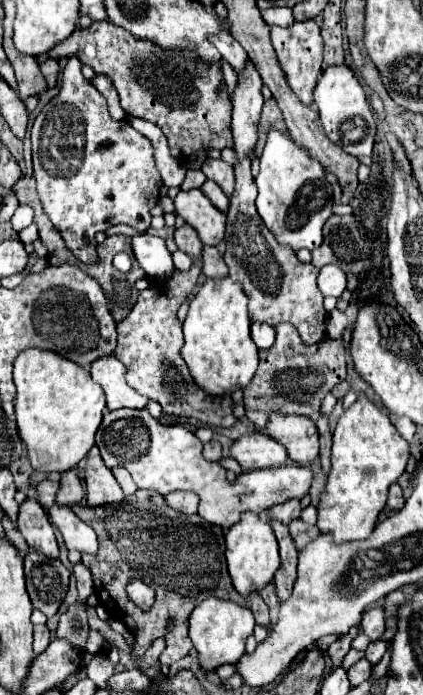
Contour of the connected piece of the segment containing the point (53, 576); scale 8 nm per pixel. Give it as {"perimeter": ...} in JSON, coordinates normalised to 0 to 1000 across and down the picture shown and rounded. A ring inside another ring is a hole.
{"perimeter":[[[85,793],[57,801],[57,822],[80,876],[123,888],[156,859],[165,822],[137,804],[113,804]]]}

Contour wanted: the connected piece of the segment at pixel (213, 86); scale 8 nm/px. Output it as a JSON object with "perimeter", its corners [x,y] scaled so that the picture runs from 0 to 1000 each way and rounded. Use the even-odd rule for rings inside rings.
{"perimeter":[[[217,30],[208,42],[184,39],[156,59],[137,62],[113,76],[95,79],[95,88],[147,85],[180,79],[194,91],[208,91],[227,105],[265,114],[288,157],[340,174],[355,174],[383,186],[397,200],[402,223],[421,232],[444,232],[459,220],[482,212],[548,212],[553,200],[544,191],[548,145],[525,131],[525,99],[520,94],[487,94],[449,76],[392,76],[355,59],[336,59],[298,42],[251,30]],[[421,145],[468,145],[459,151],[426,151]]]}

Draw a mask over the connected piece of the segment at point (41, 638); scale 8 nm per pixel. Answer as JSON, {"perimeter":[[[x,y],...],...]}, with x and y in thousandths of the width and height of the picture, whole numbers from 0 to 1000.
{"perimeter":[[[80,899],[80,940],[99,940],[113,931],[113,902],[109,899]]]}

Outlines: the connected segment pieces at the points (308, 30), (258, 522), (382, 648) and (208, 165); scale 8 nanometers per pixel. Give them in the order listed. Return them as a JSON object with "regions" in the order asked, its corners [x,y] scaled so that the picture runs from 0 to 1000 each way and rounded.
{"regions":[[[[742,27],[695,33],[686,39],[643,39],[643,65],[657,79],[657,91],[667,94],[667,102],[676,105],[676,117],[690,125],[690,131],[704,137],[704,142],[719,145],[719,151],[738,151],[738,131],[747,125],[747,117],[761,105],[761,71],[766,59],[757,50],[757,39]]],[[[577,738],[567,750],[544,758],[544,764],[534,767],[534,807],[548,842],[567,856],[591,856],[600,850],[615,850],[643,836],[652,819],[662,816],[662,801],[657,801],[652,773],[624,741]]],[[[879,922],[879,925],[870,928],[870,934],[865,934],[865,948],[870,948],[879,957],[889,957],[894,951],[903,948],[908,940],[913,940],[913,925],[908,925],[908,922]]],[[[487,229],[478,235],[478,246],[482,246],[482,252],[492,258],[511,260],[539,283],[553,278],[553,243],[534,232],[525,232],[525,229]]]]}

